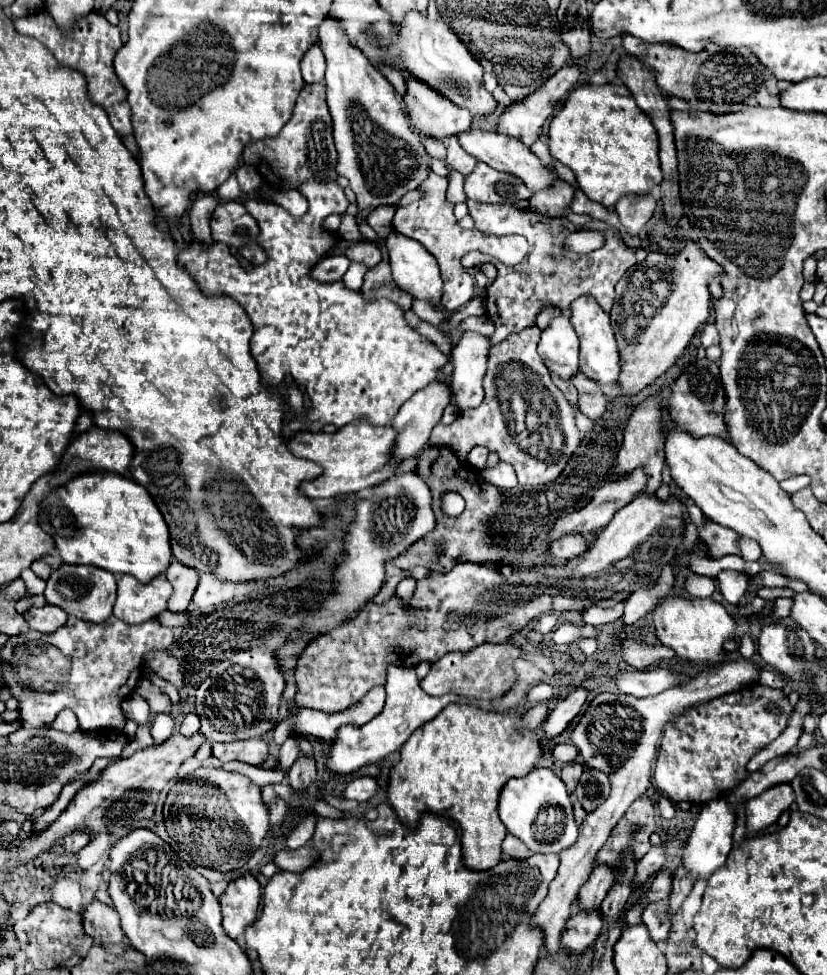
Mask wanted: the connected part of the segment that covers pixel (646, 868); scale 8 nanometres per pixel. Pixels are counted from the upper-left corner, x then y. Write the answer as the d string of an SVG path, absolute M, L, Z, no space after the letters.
M653 845L651 851L637 863L637 873L635 873L635 887L647 881L649 875L657 873L665 865L665 845Z

